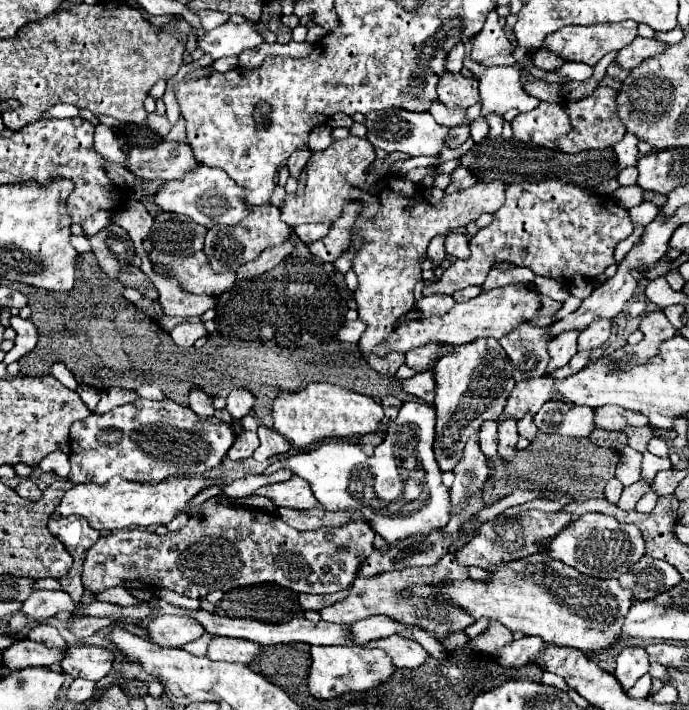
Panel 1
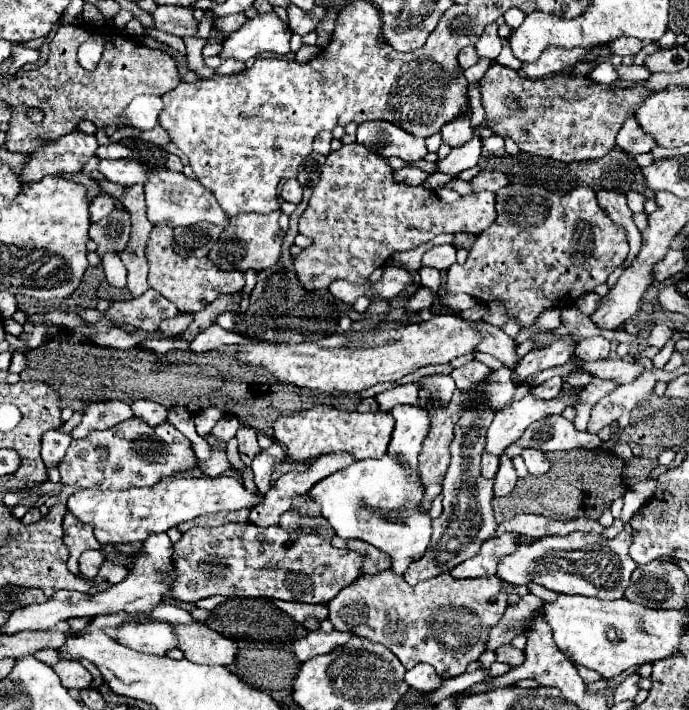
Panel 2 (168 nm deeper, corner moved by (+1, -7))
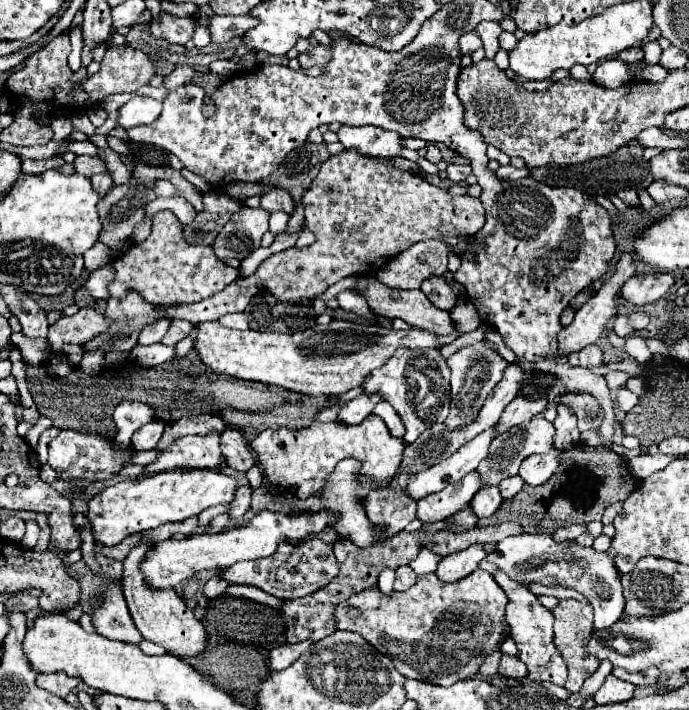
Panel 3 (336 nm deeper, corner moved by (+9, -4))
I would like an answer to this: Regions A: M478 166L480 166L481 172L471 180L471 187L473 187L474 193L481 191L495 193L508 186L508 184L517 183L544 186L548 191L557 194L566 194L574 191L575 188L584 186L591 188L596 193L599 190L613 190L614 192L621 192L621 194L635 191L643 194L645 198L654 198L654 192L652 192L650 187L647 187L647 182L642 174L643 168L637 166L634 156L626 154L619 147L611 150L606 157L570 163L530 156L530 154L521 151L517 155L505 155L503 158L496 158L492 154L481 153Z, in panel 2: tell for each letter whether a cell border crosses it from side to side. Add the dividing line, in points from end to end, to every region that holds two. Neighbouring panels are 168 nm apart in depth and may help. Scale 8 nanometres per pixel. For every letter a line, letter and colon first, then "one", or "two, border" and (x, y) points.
A: two, border (481, 170), (499, 170), (511, 182)

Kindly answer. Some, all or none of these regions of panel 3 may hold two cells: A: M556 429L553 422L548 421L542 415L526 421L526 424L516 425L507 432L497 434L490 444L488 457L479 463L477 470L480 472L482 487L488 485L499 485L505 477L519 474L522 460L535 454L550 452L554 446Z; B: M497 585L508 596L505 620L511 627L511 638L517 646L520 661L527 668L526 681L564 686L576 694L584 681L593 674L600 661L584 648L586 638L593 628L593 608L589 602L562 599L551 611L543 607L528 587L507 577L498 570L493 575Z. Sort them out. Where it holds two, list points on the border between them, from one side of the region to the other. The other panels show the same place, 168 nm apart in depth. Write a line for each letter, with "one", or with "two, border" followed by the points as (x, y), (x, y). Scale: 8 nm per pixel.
A: one
B: two, border (551, 611), (553, 617), (553, 642), (566, 666), (566, 677), (563, 685)

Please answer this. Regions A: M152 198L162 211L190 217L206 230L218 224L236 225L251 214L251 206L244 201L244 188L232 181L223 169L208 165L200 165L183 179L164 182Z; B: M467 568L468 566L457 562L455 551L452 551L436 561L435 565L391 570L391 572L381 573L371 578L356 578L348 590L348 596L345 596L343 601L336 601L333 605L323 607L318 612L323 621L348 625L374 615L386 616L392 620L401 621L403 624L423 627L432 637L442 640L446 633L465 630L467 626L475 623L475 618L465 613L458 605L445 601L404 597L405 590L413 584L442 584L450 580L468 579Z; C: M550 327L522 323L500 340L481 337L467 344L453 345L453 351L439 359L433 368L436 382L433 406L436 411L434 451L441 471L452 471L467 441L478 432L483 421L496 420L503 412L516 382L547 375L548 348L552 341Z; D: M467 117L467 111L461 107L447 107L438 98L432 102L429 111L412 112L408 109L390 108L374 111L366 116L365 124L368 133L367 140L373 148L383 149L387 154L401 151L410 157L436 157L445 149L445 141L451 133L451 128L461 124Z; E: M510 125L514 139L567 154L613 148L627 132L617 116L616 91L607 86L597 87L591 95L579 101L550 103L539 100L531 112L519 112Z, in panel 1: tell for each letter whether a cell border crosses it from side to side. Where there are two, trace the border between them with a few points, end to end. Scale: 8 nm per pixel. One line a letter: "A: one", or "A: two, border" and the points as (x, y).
A: one
B: one
C: two, border (499, 340), (498, 343), (511, 363), (512, 375), (516, 381)
D: two, border (429, 111), (440, 124), (451, 127)
E: two, border (563, 102), (571, 129), (555, 142), (560, 150)

